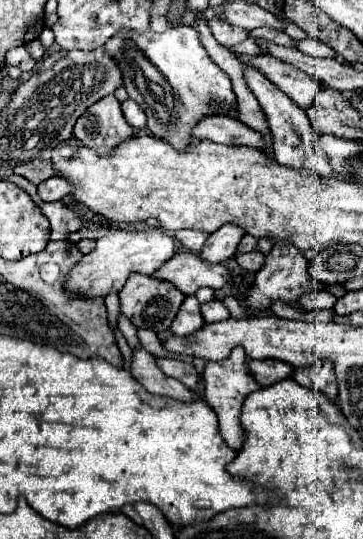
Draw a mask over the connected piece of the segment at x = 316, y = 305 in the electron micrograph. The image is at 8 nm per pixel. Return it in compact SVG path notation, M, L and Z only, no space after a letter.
M311 291L311 293L299 295L299 299L295 303L297 303L297 307L301 307L305 311L313 311L313 309L331 309L335 301L337 301L337 297L331 295L329 291Z

